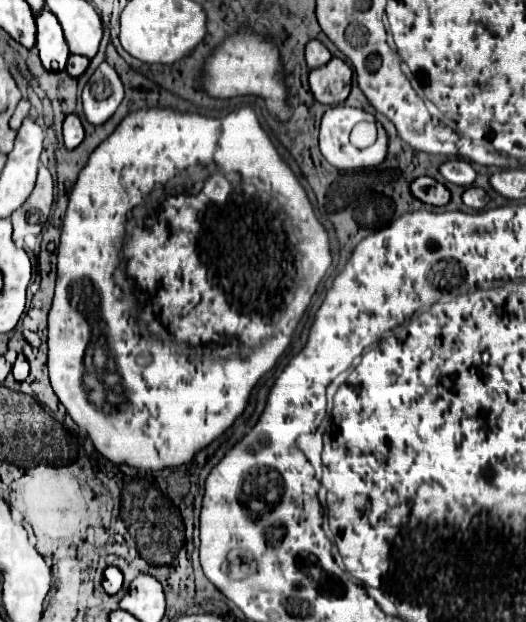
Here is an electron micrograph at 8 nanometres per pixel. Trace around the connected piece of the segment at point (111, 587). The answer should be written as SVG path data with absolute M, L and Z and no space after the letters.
M116 566L106 568L102 586L104 586L104 590L106 590L108 594L116 594L116 592L122 588L122 572L120 572Z

